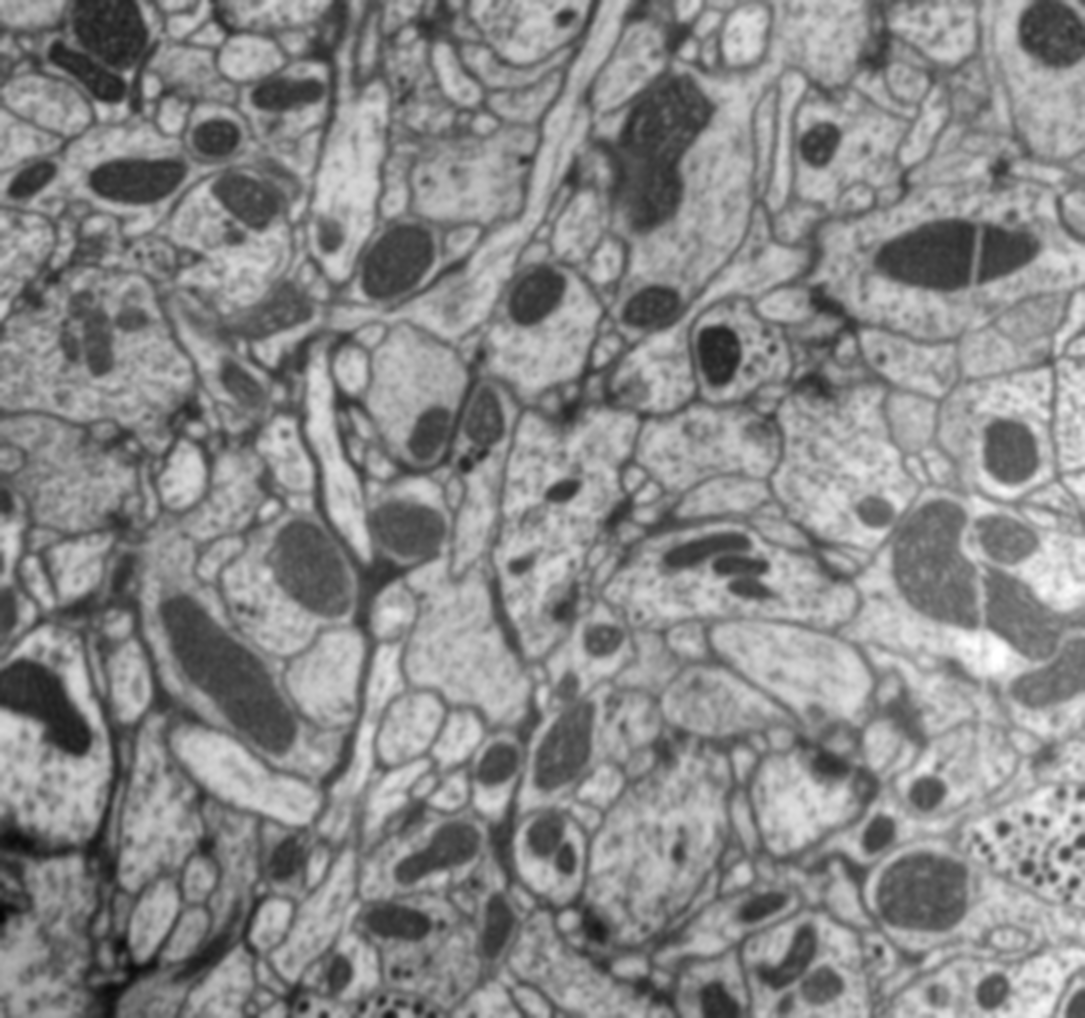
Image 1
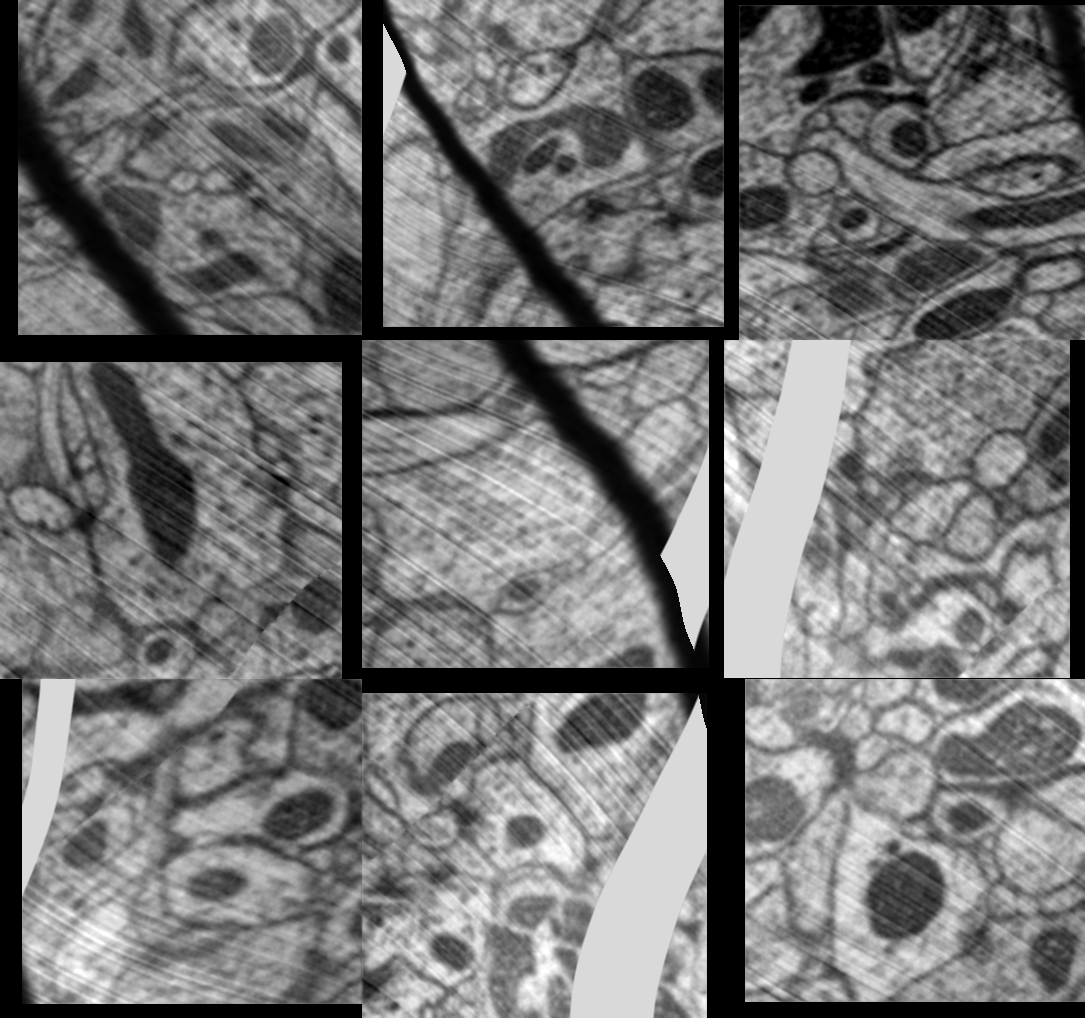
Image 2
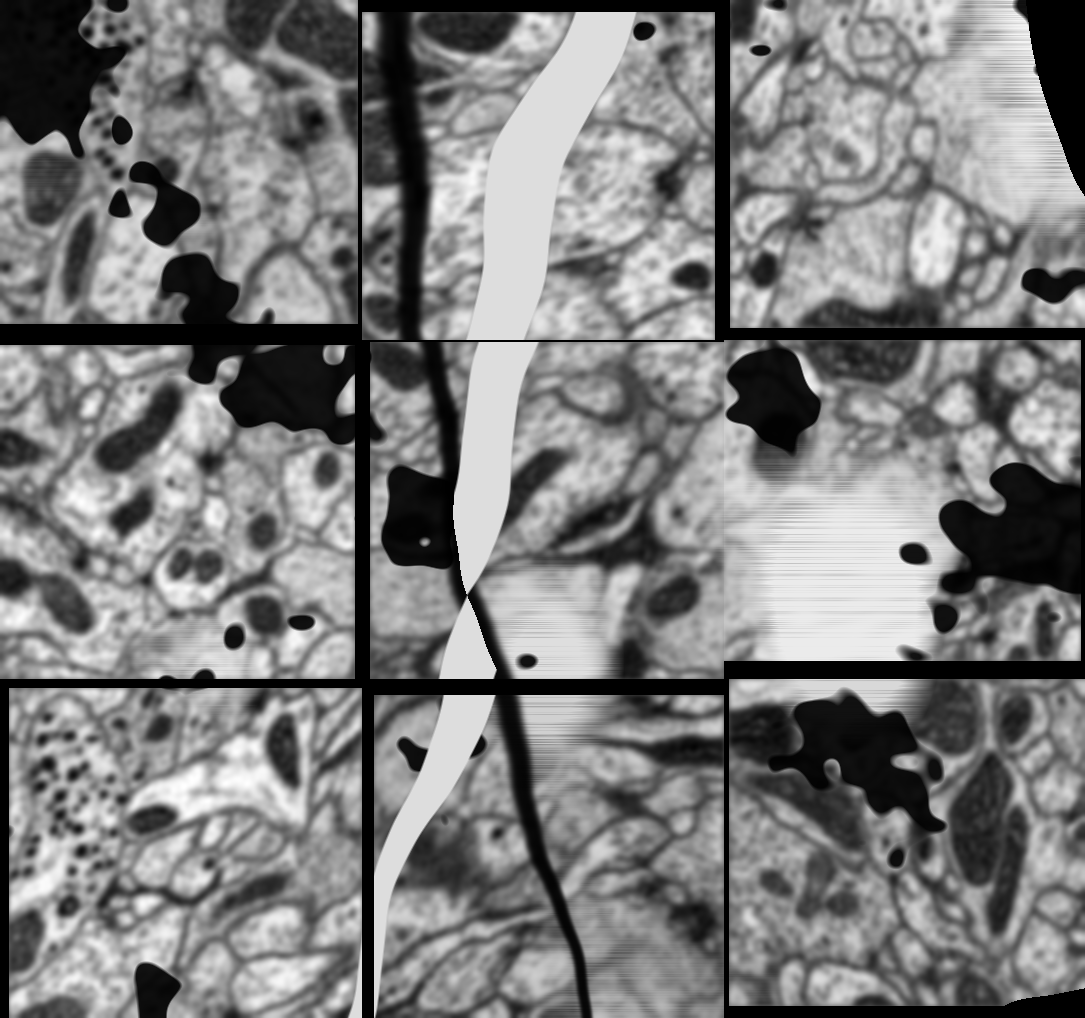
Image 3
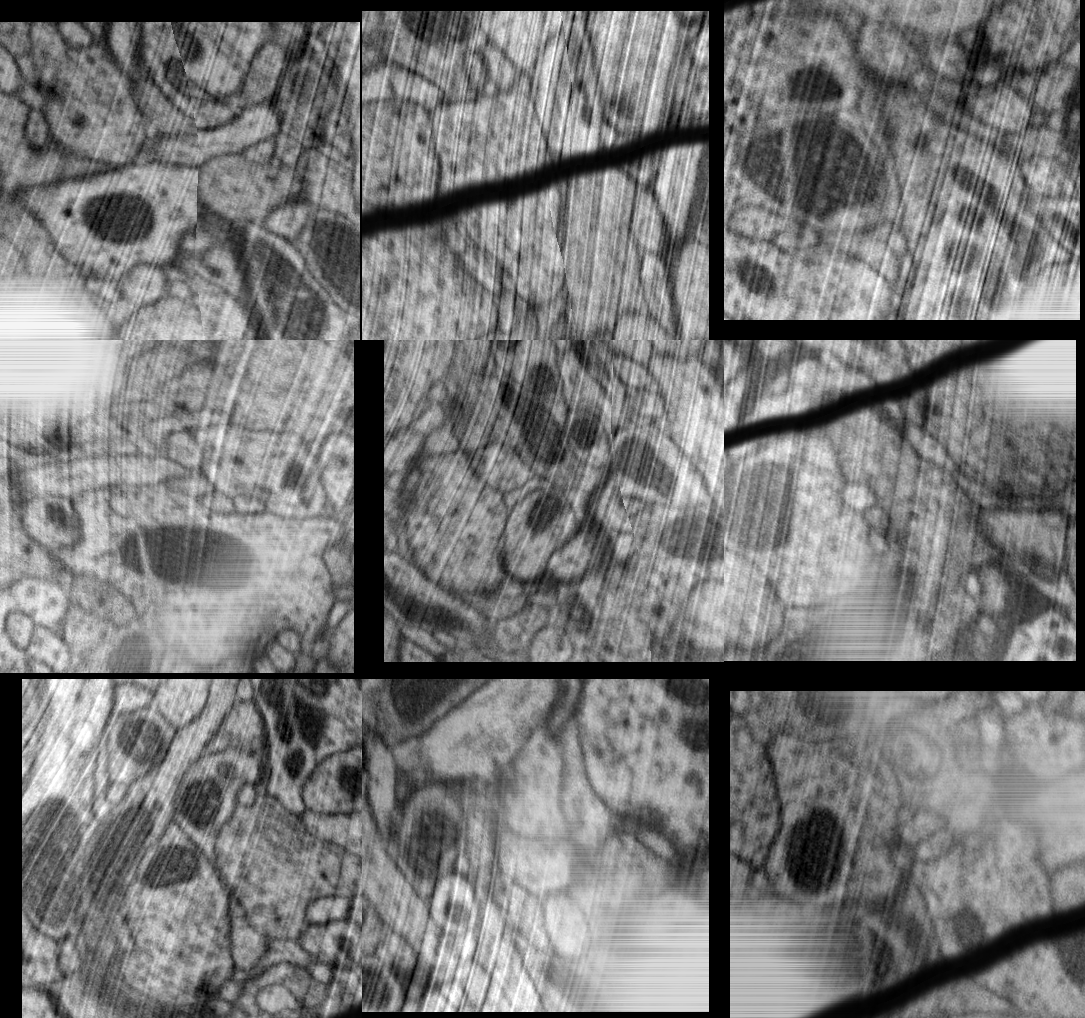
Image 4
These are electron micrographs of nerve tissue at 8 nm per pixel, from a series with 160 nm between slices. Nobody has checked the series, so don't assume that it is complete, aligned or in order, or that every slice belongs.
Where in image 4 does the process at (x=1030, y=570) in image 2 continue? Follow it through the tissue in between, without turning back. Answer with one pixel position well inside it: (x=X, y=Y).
(x=475, y=981)

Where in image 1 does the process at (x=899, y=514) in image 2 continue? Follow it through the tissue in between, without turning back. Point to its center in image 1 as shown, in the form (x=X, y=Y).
(x=200, y=878)

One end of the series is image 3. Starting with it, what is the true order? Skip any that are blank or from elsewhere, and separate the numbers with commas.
3, 1, 4, 2

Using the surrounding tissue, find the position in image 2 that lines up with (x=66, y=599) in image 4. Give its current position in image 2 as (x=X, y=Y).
(x=253, y=657)

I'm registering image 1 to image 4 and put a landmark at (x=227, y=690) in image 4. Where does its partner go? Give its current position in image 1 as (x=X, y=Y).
(x=194, y=42)

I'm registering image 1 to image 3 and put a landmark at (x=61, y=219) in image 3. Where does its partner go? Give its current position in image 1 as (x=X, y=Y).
(x=887, y=892)

